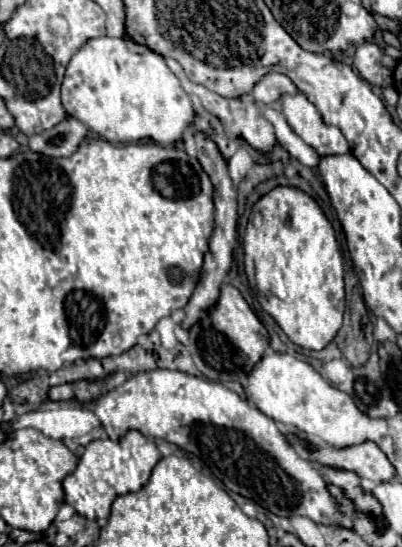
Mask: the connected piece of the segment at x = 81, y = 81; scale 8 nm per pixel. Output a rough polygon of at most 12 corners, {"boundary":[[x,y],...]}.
{"boundary":[[92,38],[68,115],[114,144],[172,146],[196,116],[160,54]]}

